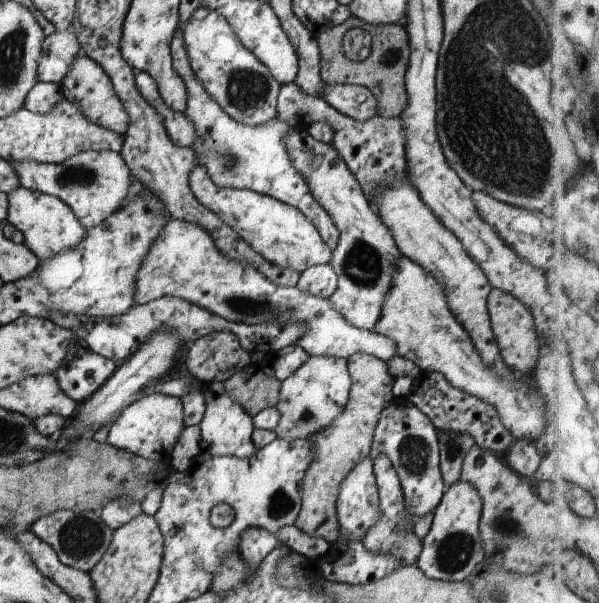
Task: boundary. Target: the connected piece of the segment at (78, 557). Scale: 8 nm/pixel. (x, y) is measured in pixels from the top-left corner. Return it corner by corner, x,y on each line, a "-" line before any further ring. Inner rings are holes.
74,510
55,511
55,513
37,519
31,525
30,530
53,547
61,563
84,572
90,572
101,561
105,551
109,549
113,533
115,533
115,530
103,523
99,510
81,512
75,512

